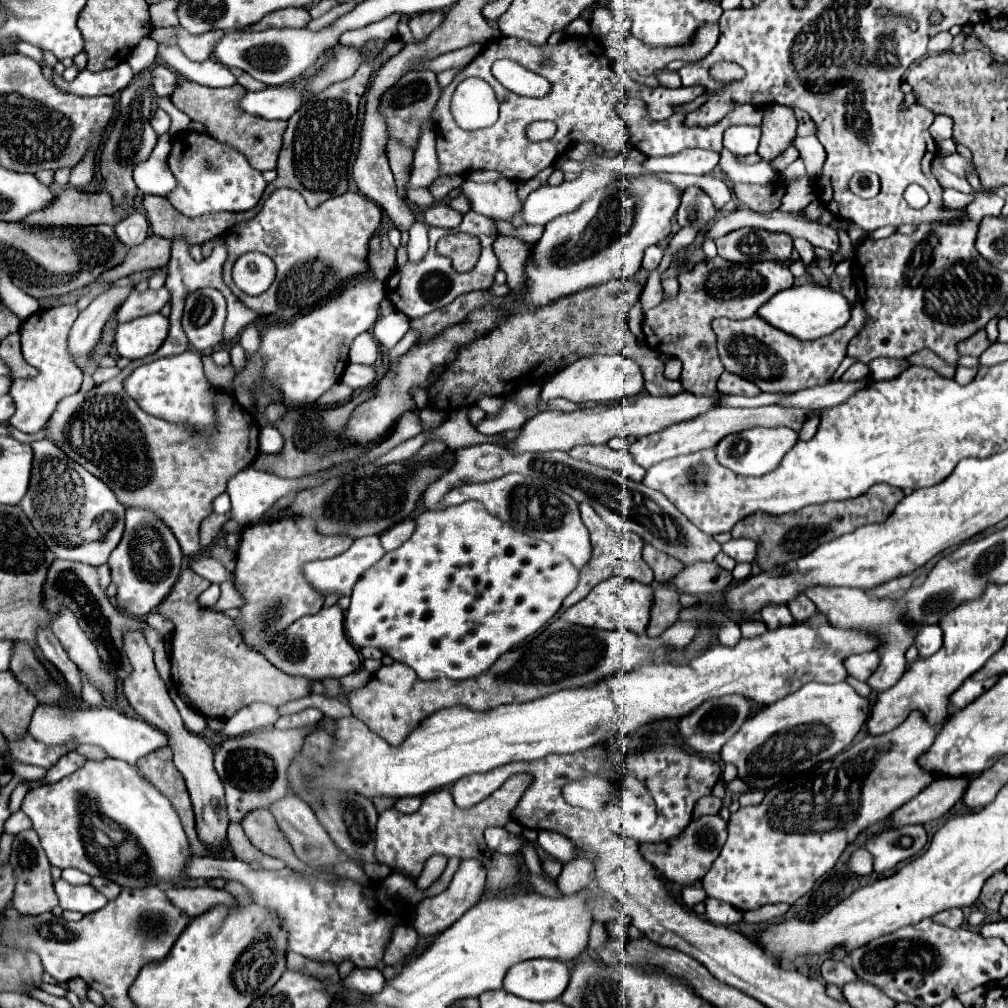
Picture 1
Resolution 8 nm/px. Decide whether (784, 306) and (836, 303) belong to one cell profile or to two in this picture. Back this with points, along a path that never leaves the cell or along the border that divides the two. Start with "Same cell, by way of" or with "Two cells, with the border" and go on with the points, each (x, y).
Same cell, by way of (810, 303)

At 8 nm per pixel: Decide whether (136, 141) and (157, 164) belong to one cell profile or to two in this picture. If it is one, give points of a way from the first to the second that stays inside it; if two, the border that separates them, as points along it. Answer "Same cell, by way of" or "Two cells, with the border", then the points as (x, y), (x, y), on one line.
Two cells, with the border (139, 194), (132, 175), (134, 165), (149, 159), (150, 153), (153, 153), (157, 145), (158, 137)

